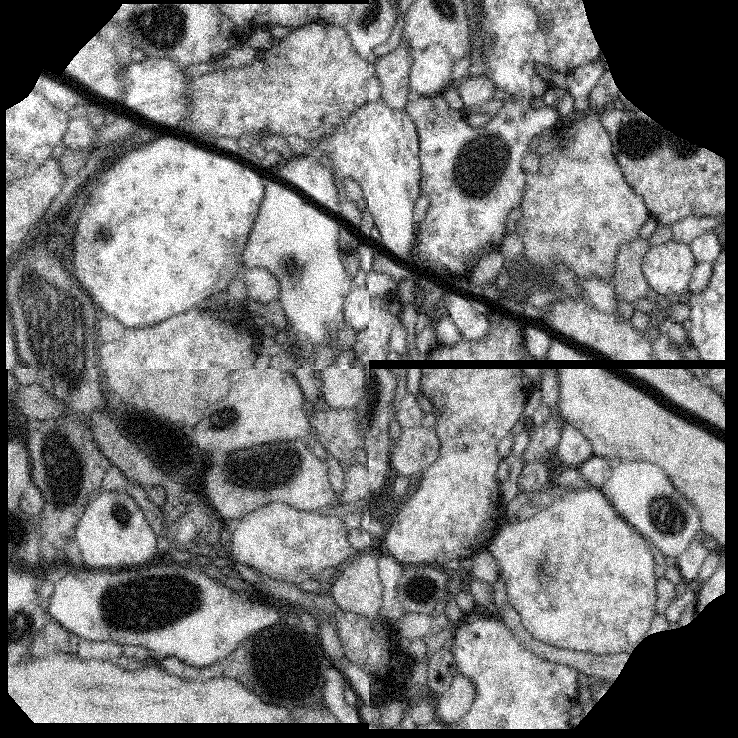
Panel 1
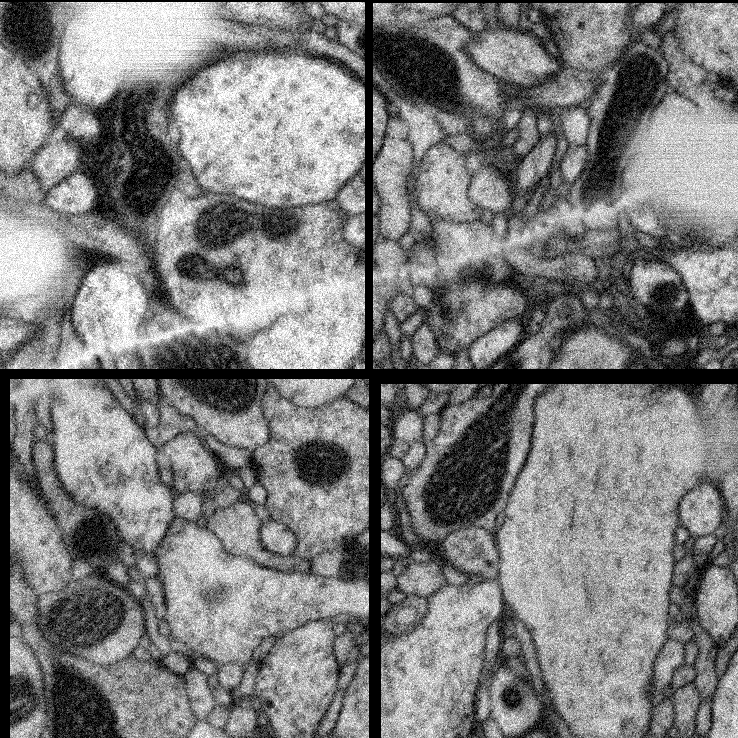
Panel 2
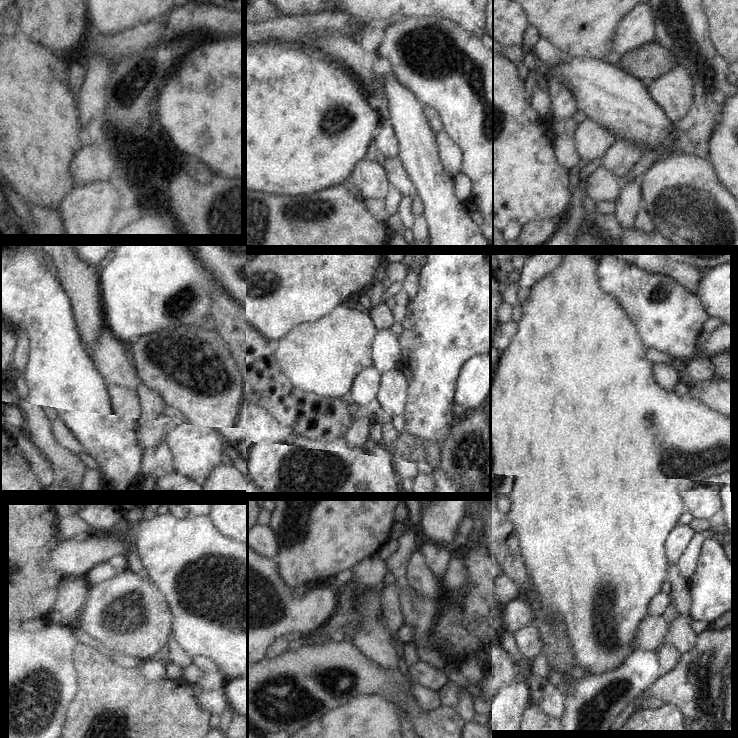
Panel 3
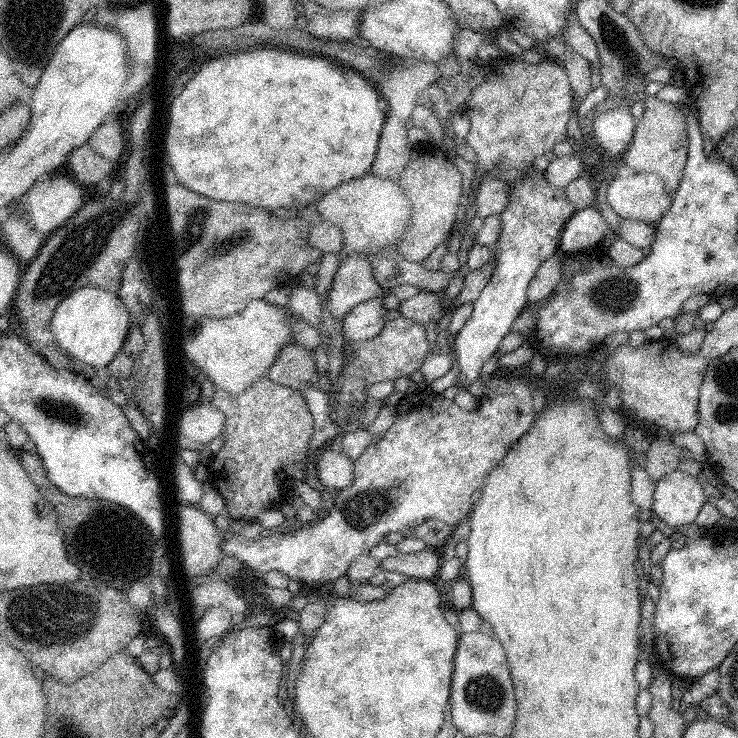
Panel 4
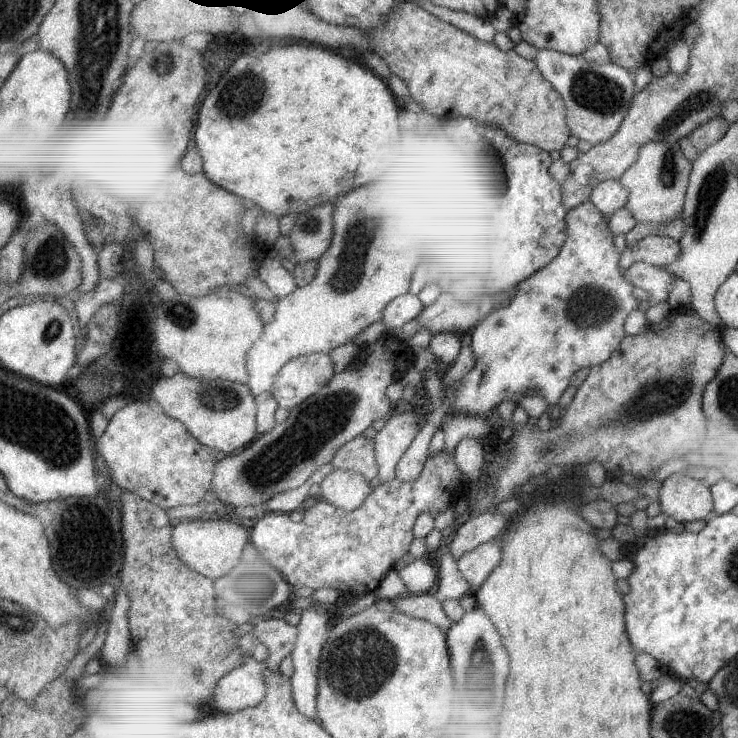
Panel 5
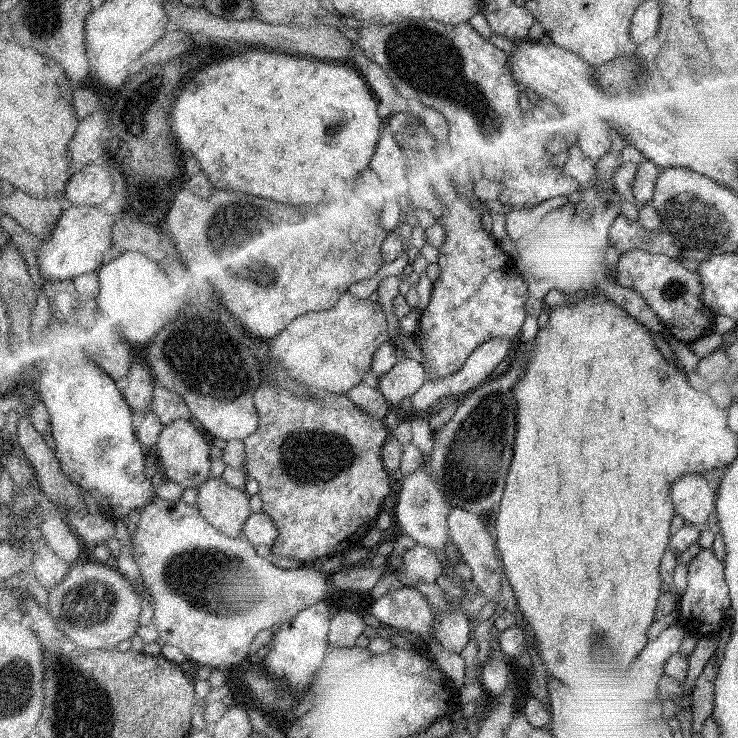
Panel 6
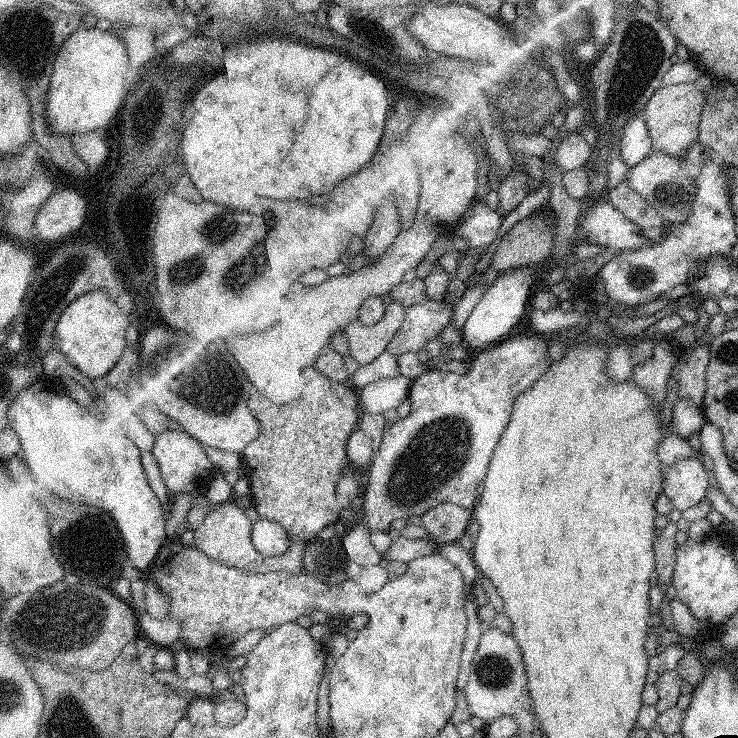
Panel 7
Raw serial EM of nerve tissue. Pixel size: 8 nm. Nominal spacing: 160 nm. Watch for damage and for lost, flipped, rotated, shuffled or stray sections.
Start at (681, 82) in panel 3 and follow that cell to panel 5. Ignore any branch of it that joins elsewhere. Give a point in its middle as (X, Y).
(658, 184)

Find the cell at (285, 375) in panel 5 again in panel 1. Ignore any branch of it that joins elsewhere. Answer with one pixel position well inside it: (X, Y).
(344, 377)

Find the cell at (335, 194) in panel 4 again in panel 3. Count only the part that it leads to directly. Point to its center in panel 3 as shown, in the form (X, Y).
(372, 178)

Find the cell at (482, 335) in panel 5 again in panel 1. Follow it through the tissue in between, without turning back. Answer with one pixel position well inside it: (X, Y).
(533, 10)

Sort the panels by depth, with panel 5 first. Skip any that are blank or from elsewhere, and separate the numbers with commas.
5, 1, 4, 7, 2, 6, 3

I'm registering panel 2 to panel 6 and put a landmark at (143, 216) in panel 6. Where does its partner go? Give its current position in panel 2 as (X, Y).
(138, 218)

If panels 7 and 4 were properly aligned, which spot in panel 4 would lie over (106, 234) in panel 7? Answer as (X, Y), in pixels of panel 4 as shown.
(129, 217)

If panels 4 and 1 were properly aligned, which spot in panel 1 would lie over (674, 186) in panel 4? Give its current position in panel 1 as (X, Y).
(465, 26)

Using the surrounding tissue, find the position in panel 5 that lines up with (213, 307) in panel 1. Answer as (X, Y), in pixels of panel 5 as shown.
(278, 218)

